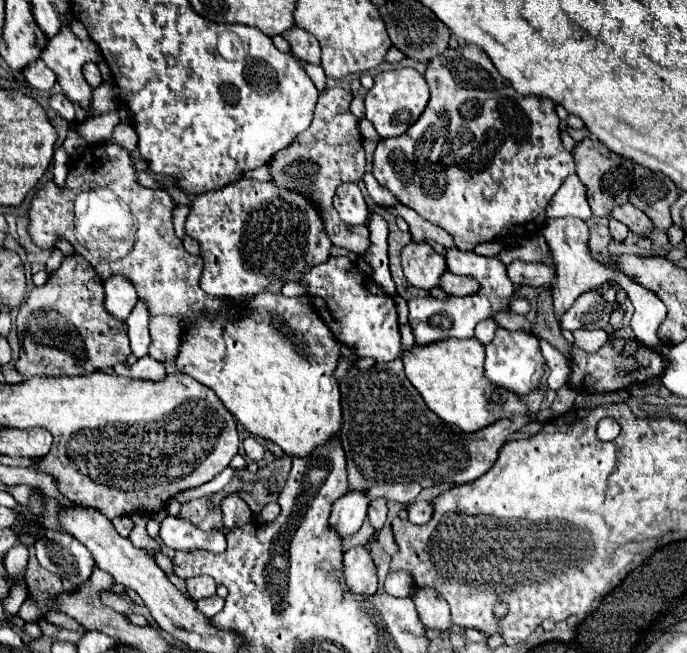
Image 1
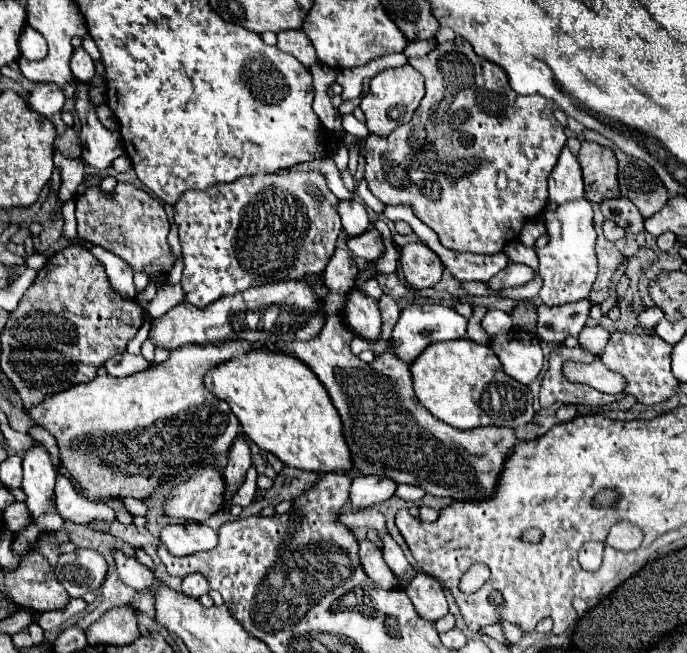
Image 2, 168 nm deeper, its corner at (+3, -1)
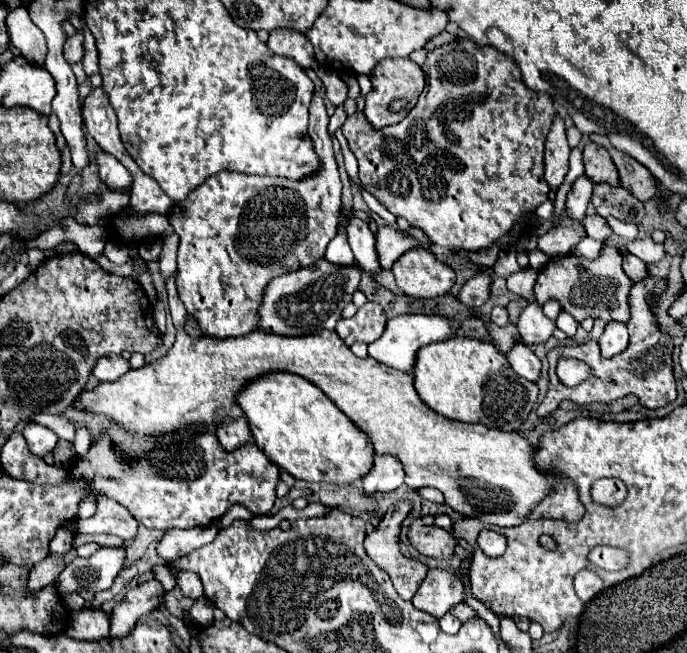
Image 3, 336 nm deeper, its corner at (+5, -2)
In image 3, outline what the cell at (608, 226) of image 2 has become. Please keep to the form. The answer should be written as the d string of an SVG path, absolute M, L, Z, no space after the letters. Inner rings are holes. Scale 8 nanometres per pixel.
M600 214L594 216L586 216L584 218L584 228L586 228L586 236L604 242L606 238L612 236L612 228L606 224L606 220Z

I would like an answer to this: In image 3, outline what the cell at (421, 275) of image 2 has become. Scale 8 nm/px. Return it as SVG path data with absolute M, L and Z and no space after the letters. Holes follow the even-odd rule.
M416 248L402 254L392 272L396 276L398 288L414 298L436 298L450 292L456 274L454 270L440 262L430 250Z

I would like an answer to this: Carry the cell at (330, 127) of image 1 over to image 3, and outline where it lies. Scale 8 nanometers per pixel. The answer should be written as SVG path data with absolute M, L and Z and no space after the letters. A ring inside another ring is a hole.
M380 226L378 234L376 234L376 250L378 250L378 258L380 258L380 264L384 270L390 270L392 264L396 262L396 258L400 258L404 252L408 252L410 248L416 248L416 246L428 248L420 240L410 238L404 232L398 232L390 226Z

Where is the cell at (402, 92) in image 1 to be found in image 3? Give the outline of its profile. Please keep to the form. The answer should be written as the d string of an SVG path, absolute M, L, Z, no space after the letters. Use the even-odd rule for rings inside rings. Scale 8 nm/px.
M410 58L380 60L370 74L370 82L372 82L372 90L366 94L364 114L374 128L384 128L388 124L400 122L416 106L416 100L422 94L426 84L422 68L414 64Z

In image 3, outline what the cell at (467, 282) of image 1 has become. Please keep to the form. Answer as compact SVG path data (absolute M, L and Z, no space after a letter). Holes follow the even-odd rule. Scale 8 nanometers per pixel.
M602 246L602 252L596 260L580 258L580 256L558 256L550 258L548 264L538 272L534 294L540 304L548 300L558 300L564 312L570 312L576 322L584 318L598 318L602 322L628 322L630 320L630 288L634 282L622 268L622 254L612 246Z

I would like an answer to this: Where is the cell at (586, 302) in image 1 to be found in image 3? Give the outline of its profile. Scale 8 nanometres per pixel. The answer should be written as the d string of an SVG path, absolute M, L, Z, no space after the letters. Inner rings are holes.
M530 302L524 308L524 312L520 314L516 328L520 332L520 340L524 344L532 346L532 344L538 344L538 342L546 342L552 336L552 332L556 330L556 324L552 320L544 318L542 306Z

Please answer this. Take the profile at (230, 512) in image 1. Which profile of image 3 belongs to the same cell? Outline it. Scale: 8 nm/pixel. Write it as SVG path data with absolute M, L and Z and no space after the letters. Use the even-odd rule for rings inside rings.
M224 418L218 426L216 426L216 436L222 442L222 446L226 450L236 450L240 444L248 442L250 438L250 428L246 418Z

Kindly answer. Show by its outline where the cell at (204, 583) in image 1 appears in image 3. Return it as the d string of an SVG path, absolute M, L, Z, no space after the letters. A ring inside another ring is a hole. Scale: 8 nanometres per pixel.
M178 572L176 580L178 580L178 586L180 586L184 596L188 596L192 600L202 596L202 582L200 582L198 574L194 574L194 572Z

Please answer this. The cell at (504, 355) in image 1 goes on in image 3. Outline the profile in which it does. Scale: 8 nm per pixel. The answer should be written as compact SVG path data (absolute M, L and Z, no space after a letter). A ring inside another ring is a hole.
M516 342L514 348L506 354L512 370L516 370L516 374L520 374L522 378L528 378L532 382L536 382L540 378L540 368L542 368L542 362L540 358L528 348L524 346L522 342Z

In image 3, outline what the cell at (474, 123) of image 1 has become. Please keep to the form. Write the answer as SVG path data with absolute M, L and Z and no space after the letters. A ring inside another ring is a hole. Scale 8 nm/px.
M460 38L460 40L454 40L450 44L444 44L444 46L430 50L422 70L426 74L426 88L420 94L418 104L408 112L408 116L402 122L396 122L396 124L390 124L386 128L376 130L370 126L370 122L366 120L366 116L362 112L348 116L348 120L344 122L342 132L346 136L348 148L354 152L358 164L360 164L360 180L366 186L366 190L370 190L372 196L382 206L386 206L396 218L406 218L414 228L420 228L430 238L432 244L444 246L452 252L460 252L460 250L478 252L478 250L492 248L502 236L506 236L512 230L516 218L522 218L526 214L534 214L536 208L548 200L550 186L544 180L544 138L546 138L550 124L552 124L552 118L556 114L552 98L544 92L532 92L524 84L520 84L522 74L520 74L518 64L514 62L514 58L496 50L494 46L478 46L470 38Z

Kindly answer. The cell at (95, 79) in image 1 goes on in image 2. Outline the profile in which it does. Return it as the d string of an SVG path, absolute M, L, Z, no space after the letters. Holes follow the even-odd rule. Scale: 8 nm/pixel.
M82 47L74 49L74 55L72 55L72 61L70 61L70 67L72 67L74 77L76 77L78 81L84 81L84 83L92 81L94 71L96 71L96 69L94 69L94 61L92 61L92 57L90 57Z

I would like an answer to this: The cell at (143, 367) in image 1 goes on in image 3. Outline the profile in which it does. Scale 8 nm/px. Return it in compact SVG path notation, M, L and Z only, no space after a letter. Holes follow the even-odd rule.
M116 354L102 356L92 370L92 374L98 382L114 382L126 372L128 372L128 360L124 360L122 356L116 356Z

